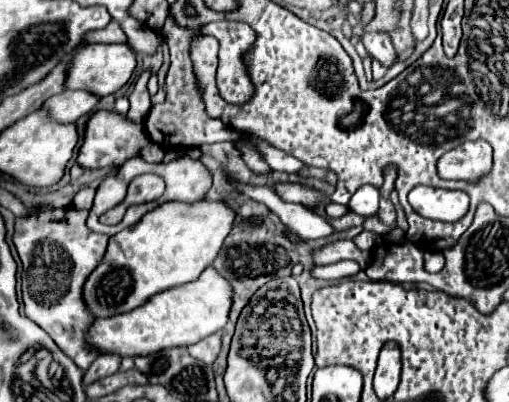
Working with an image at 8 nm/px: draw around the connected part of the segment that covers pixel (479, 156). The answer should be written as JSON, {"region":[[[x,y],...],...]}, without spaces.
{"region":[[[485,140],[465,142],[447,154],[443,154],[437,162],[439,176],[445,180],[475,180],[489,172],[491,168],[491,146]]]}

